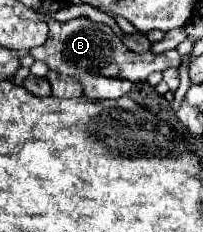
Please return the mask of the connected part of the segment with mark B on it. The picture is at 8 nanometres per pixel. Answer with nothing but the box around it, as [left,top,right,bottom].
[29,18,181,82]

